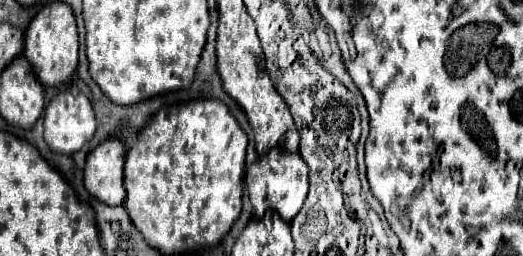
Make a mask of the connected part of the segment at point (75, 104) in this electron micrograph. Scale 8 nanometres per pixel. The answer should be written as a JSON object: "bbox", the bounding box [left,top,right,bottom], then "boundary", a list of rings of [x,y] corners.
{"bbox":[43,90,95,154],"boundary":[[[63,90],[59,92],[47,106],[45,106],[45,118],[43,118],[43,126],[45,126],[45,142],[53,152],[59,154],[75,154],[79,152],[95,134],[95,112],[91,102],[87,100],[85,94],[81,92],[71,92],[71,90]]]}

